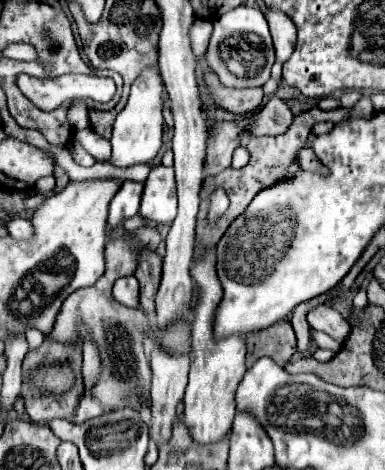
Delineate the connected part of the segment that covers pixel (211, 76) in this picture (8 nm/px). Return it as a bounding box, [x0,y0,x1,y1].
[204,72,264,114]

